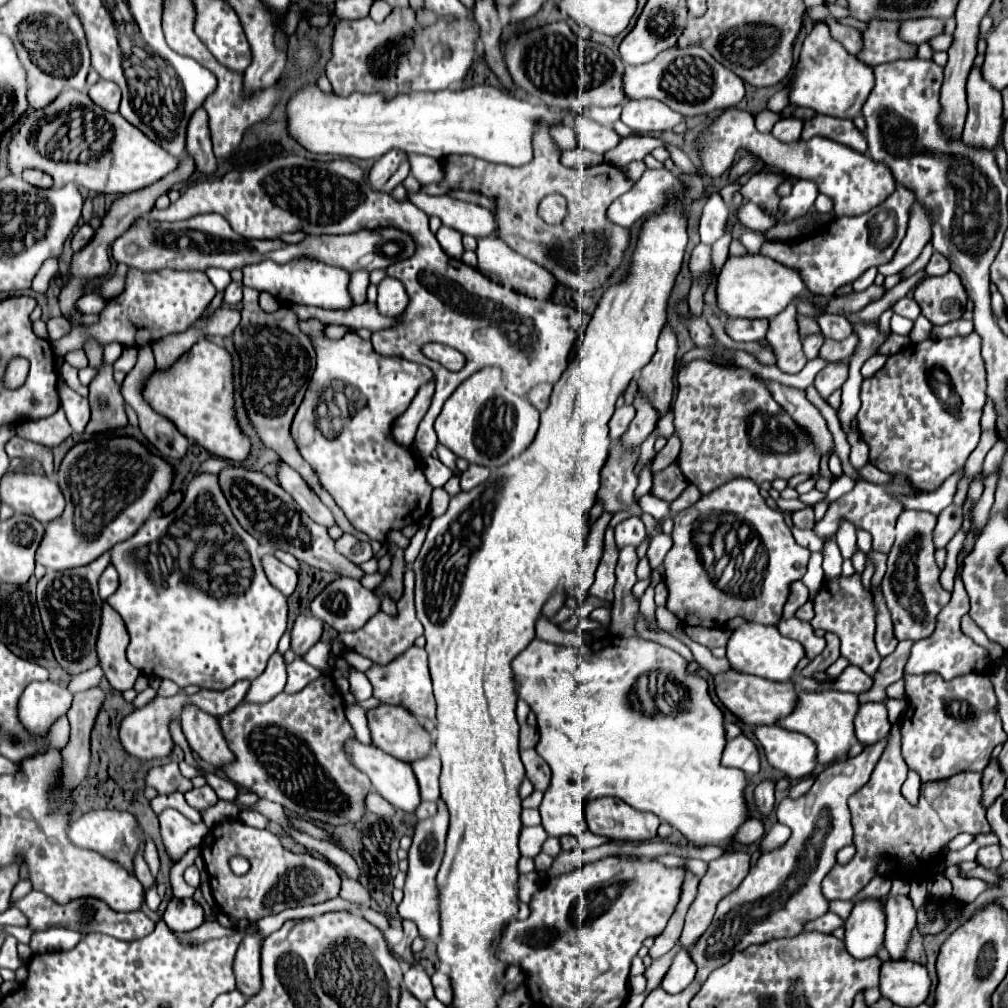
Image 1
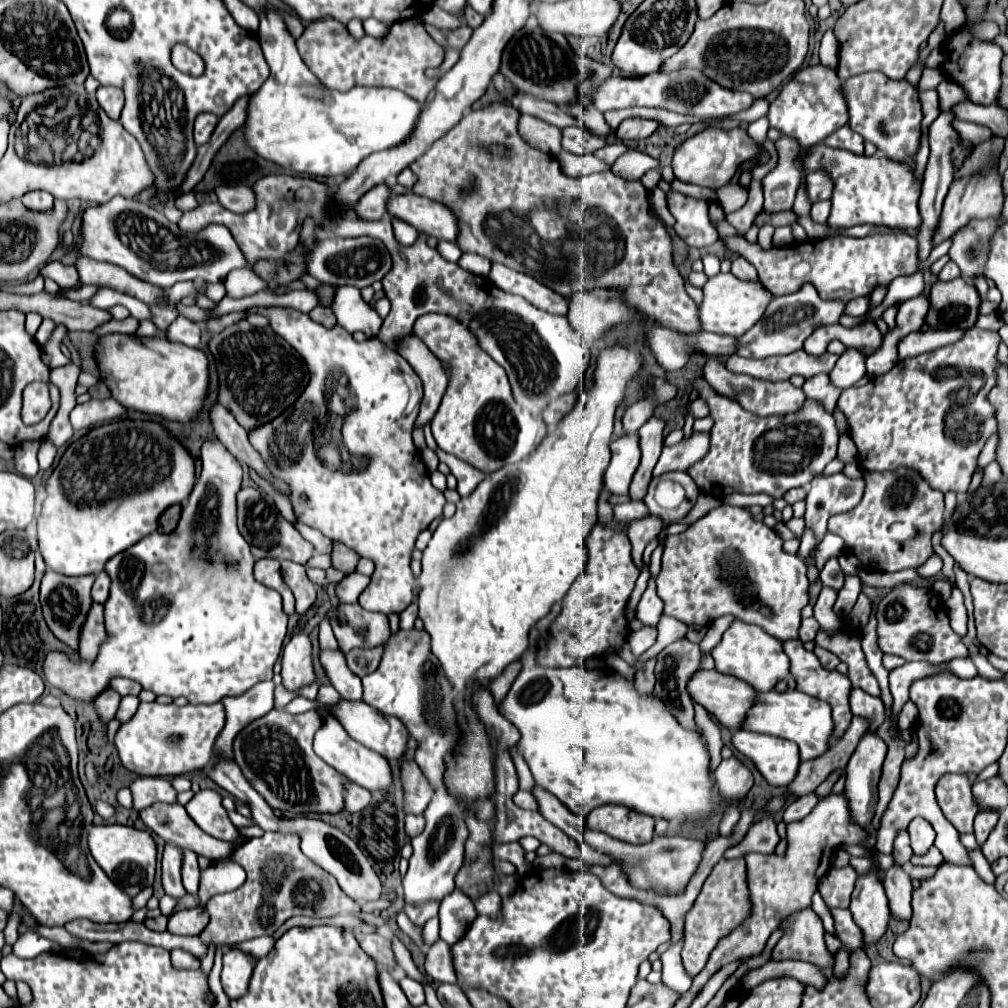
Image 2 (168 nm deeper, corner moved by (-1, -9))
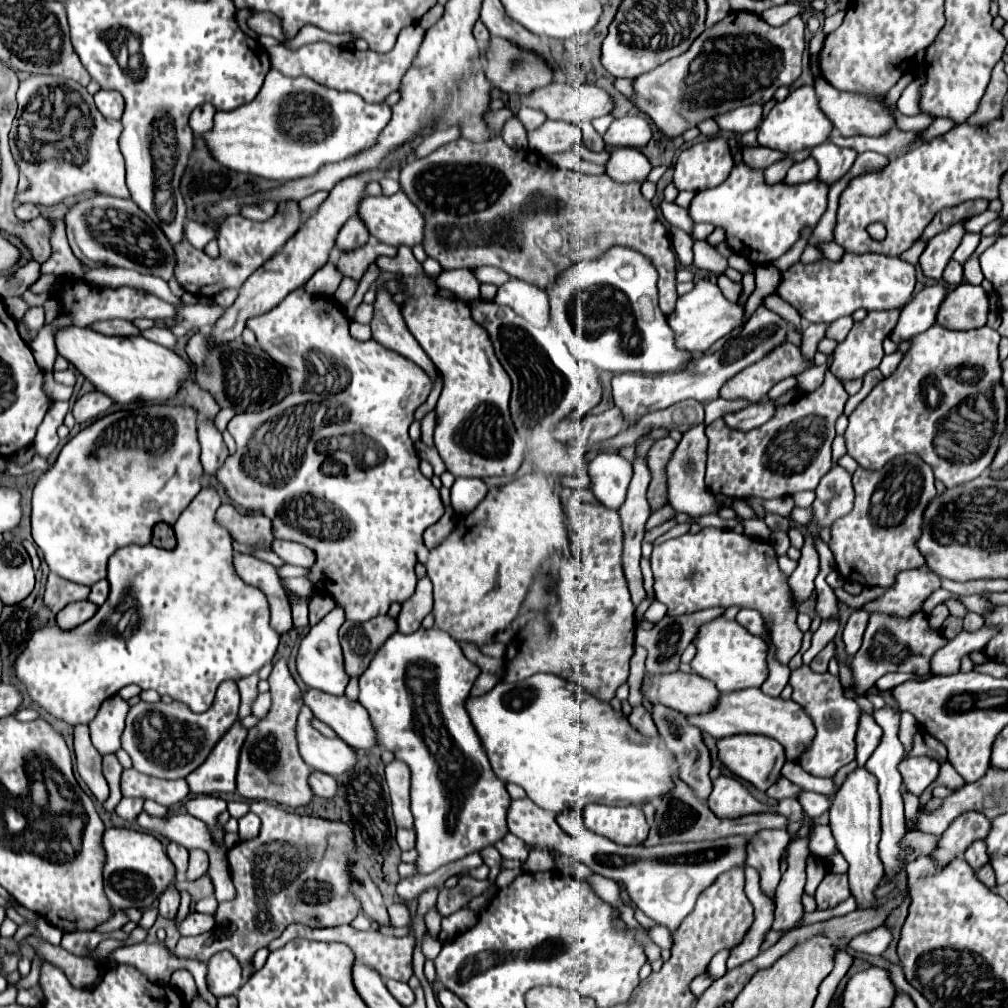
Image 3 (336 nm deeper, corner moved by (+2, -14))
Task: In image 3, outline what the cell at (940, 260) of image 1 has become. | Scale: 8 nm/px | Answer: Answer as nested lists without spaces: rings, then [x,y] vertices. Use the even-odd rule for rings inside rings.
[[[949,260],[949,264],[945,266],[945,272],[943,272],[943,282],[951,284],[951,286],[957,286],[963,282],[963,266],[955,260]]]

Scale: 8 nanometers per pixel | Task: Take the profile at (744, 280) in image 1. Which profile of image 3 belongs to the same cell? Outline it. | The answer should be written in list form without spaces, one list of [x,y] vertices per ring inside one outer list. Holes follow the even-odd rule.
[[[699,280],[691,292],[685,296],[679,296],[677,308],[673,314],[667,316],[669,326],[677,334],[677,342],[681,348],[687,348],[691,352],[705,352],[711,348],[717,340],[729,336],[735,328],[743,326],[745,320],[745,306],[739,302],[731,302],[723,296],[721,288],[709,280]]]

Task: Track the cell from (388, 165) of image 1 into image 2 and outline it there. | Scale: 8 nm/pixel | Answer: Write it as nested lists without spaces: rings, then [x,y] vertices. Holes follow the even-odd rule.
[[[382,183],[370,189],[358,203],[356,203],[356,215],[364,221],[378,221],[386,215],[386,201],[390,197],[390,189]]]

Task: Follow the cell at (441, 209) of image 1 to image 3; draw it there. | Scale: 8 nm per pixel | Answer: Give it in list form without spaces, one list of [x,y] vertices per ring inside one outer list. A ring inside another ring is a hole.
[[[399,190],[393,196],[365,196],[359,204],[361,220],[367,224],[371,236],[375,236],[379,242],[391,244],[391,246],[417,246],[423,242],[423,214],[419,214],[419,208]]]

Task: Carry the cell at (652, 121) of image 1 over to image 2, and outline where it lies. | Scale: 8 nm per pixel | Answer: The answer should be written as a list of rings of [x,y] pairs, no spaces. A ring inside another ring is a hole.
[[[630,117],[620,123],[620,127],[614,131],[616,137],[622,141],[632,141],[632,139],[646,139],[656,131],[658,123],[654,119],[642,119],[642,117]]]

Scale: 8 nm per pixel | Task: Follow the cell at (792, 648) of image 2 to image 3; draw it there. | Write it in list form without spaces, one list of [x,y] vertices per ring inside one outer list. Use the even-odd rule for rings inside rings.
[[[799,666],[791,670],[789,684],[793,686],[793,700],[805,708],[805,712],[811,716],[817,736],[811,742],[809,752],[805,752],[799,758],[799,764],[805,772],[813,776],[833,778],[835,772],[853,760],[855,756],[855,732],[857,732],[857,720],[859,720],[859,706],[855,700],[843,696],[843,686],[837,676],[831,676],[829,672],[817,674],[809,666]]]

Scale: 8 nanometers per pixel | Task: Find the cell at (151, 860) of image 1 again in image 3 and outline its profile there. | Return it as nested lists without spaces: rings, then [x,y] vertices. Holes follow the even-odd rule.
[[[117,910],[117,912],[113,914],[113,918],[111,918],[111,920],[107,920],[105,924],[101,924],[97,930],[99,930],[99,932],[119,930],[119,928],[123,928],[127,922],[129,922],[129,916],[127,916],[127,912],[125,912],[125,910]]]

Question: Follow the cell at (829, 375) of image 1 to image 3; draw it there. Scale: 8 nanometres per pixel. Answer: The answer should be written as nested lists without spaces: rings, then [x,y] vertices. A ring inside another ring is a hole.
[[[881,310],[881,312],[869,312],[865,320],[855,322],[855,326],[847,334],[847,338],[831,354],[831,358],[833,358],[831,374],[835,374],[841,382],[849,382],[855,378],[863,378],[869,370],[877,368],[885,356],[881,342],[885,336],[891,334],[891,330],[897,324],[897,318],[899,318],[899,310]]]

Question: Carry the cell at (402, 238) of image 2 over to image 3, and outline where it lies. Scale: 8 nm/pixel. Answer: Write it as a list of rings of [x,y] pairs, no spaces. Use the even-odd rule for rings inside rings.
[[[399,246],[395,258],[379,256],[375,264],[387,272],[403,274],[405,292],[411,296],[403,306],[409,332],[429,354],[443,378],[443,390],[435,406],[435,446],[453,476],[513,476],[527,456],[527,442],[517,434],[509,414],[511,380],[495,358],[489,336],[471,318],[469,306],[461,300],[435,296],[435,284],[423,274],[411,246]]]

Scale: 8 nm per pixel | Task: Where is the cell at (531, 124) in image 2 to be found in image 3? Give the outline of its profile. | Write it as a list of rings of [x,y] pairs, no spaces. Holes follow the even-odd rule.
[[[523,106],[517,112],[517,118],[519,118],[519,122],[523,126],[529,126],[529,128],[533,128],[533,126],[537,128],[537,126],[541,126],[547,120],[547,116],[541,110],[533,110],[533,108],[527,108],[527,106]]]

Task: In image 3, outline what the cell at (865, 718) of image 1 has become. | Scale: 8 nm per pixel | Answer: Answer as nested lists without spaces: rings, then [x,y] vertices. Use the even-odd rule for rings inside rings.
[[[867,768],[853,770],[843,786],[833,796],[833,806],[829,810],[831,814],[831,832],[837,842],[837,850],[843,854],[843,858],[849,862],[849,888],[851,896],[857,902],[857,910],[873,908],[875,906],[875,890],[879,888],[879,882],[883,878],[883,862],[879,860],[877,844],[881,836],[881,802],[877,794],[877,782],[875,776]]]

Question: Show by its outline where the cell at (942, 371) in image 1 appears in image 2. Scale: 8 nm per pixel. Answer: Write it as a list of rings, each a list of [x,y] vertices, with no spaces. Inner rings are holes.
[[[970,327],[960,341],[898,361],[886,375],[870,379],[864,387],[846,389],[837,408],[842,409],[848,421],[850,437],[858,447],[860,467],[866,471],[890,471],[906,465],[918,469],[932,489],[966,493],[986,439],[998,431],[996,409],[990,405],[988,393],[996,385],[996,353],[1000,341],[996,331]],[[962,371],[982,373],[984,387],[964,405],[964,423],[958,423],[958,435],[950,435],[946,431],[952,419],[950,413],[952,409],[960,409],[954,405],[956,399],[952,399],[952,393],[964,385]],[[970,423],[978,423],[976,441],[968,439]]]

